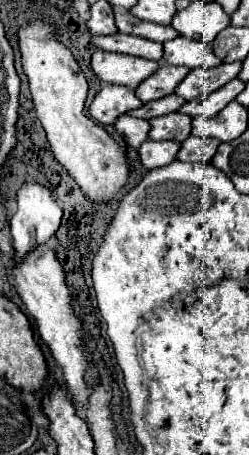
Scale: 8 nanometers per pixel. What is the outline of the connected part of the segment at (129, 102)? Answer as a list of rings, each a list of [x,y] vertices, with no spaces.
[[[105,85],[93,99],[89,113],[101,125],[115,125],[117,117],[141,107],[137,95],[123,85]]]

